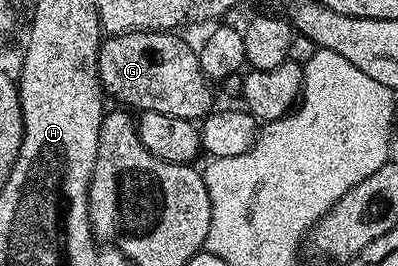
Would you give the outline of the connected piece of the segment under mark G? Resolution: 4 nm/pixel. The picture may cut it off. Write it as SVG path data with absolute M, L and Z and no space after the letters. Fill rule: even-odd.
M165 30L109 35L98 50L98 75L103 91L118 101L115 103L134 112L151 110L191 120L205 118L216 106L212 86L200 68L197 49L178 36Z

